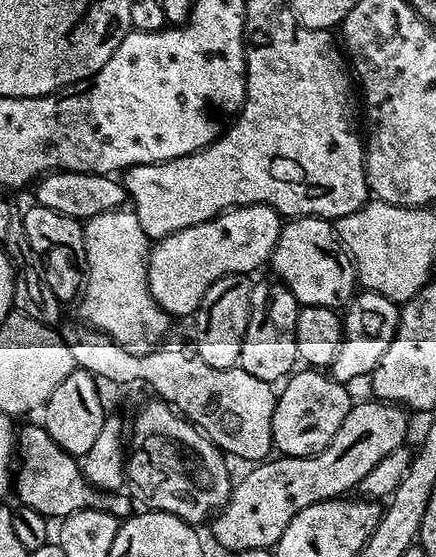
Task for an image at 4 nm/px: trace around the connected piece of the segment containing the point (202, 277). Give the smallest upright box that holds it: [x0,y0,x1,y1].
[146,204,283,317]

